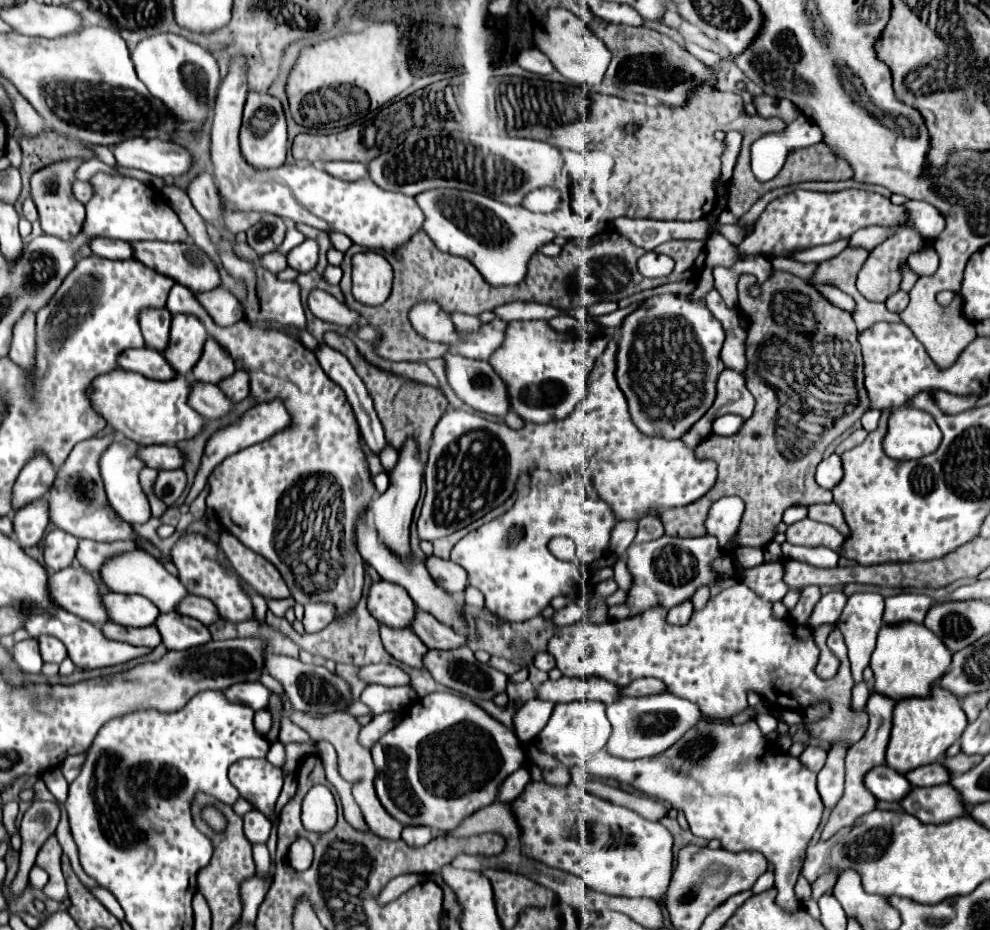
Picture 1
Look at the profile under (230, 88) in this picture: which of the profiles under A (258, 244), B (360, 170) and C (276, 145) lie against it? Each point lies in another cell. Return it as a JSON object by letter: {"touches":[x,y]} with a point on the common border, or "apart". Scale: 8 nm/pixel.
{"A":{"touches":[276,214]},"B":{"touches":[340,178]},"C":{"touches":[239,145]}}

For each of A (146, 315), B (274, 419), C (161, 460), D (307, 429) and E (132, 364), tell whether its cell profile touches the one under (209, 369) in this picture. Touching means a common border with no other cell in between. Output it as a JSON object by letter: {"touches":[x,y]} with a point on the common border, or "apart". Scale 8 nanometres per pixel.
{"A":"apart","B":"apart","C":"apart","D":{"touches":[225,348]},"E":"apart"}

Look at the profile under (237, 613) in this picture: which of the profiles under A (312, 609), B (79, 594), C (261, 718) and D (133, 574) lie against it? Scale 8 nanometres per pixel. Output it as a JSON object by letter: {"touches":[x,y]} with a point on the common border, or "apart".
{"A":"apart","B":"apart","C":"apart","D":{"touches":[182,584]}}

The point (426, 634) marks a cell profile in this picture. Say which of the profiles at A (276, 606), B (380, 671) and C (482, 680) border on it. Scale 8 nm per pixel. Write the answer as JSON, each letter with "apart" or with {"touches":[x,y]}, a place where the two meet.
{"A":"apart","B":"apart","C":{"touches":[448,648]}}

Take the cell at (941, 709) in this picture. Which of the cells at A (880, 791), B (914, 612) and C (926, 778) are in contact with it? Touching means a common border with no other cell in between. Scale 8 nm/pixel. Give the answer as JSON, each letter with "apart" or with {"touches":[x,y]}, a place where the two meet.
{"A":{"touches":[893,769]},"B":"apart","C":{"touches":[920,766]}}

